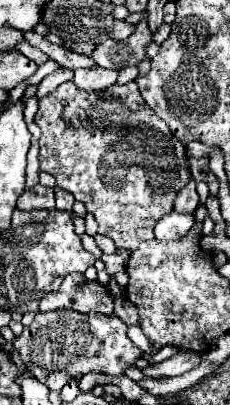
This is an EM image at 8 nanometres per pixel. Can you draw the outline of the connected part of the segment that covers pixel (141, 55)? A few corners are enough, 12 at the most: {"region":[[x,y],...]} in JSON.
{"region":[[147,20],[127,40],[105,40],[91,58],[121,70],[147,58]]}

